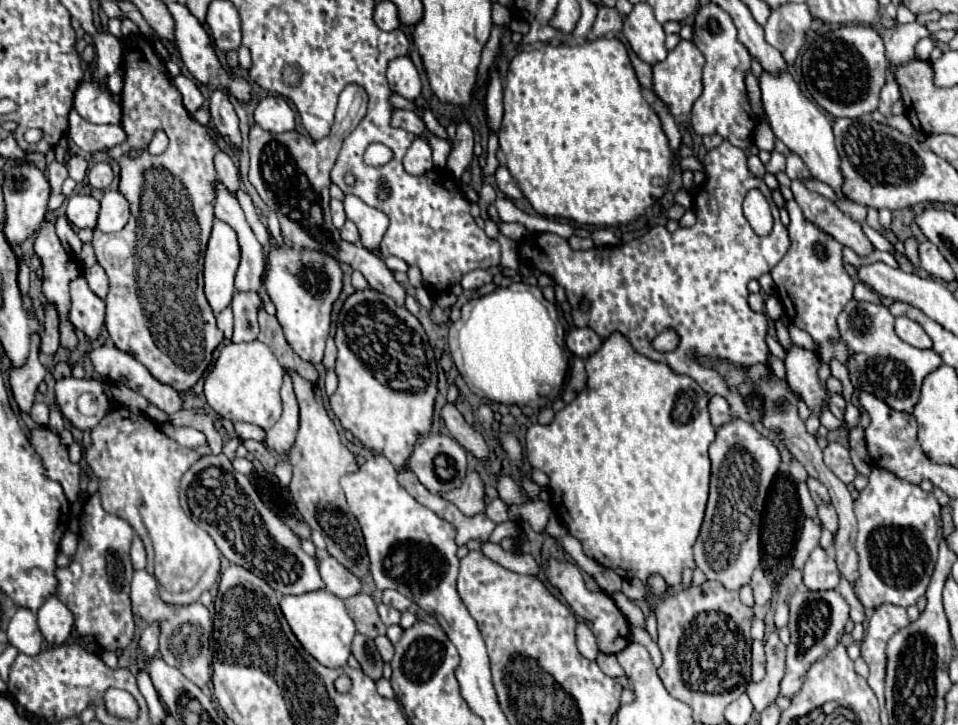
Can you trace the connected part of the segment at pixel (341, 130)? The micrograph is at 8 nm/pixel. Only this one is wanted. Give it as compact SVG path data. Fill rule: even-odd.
M347 85L339 95L335 120L330 130L331 137L325 137L320 141L313 142L310 136L299 135L297 131L279 135L269 131L257 131L257 125L253 125L249 133L249 157L251 157L249 179L259 191L261 199L269 205L269 209L277 213L281 233L289 243L335 255L339 263L347 263L353 269L361 271L369 281L371 289L389 295L391 299L395 299L397 305L403 307L407 293L393 279L393 273L373 251L343 241L339 237L339 231L333 227L329 213L329 187L331 187L329 173L335 165L335 159L339 155L345 137L363 119L365 103L367 93L359 85Z

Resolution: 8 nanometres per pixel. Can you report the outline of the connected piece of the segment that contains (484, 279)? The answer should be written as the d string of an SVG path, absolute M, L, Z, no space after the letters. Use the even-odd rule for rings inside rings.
M475 269L475 271L467 273L467 275L463 277L463 281L461 281L463 289L477 289L477 287L483 287L483 285L487 285L487 283L491 283L491 275L489 275L489 271L485 271L485 269Z

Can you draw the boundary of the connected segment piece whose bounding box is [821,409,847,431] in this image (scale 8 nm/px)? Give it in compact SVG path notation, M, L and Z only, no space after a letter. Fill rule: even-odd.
M825 409L825 411L821 413L821 425L823 425L823 427L827 427L829 431L831 431L831 429L847 427L847 425L845 425L845 421L839 421L835 415L831 415L831 411L829 411L829 409Z

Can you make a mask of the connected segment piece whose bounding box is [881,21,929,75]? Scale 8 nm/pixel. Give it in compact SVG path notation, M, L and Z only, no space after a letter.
M913 21L913 23L897 23L891 29L883 29L881 37L887 49L887 61L889 61L887 71L889 75L893 75L897 65L909 63L911 59L915 59L917 41L923 37L929 37L929 31L917 21Z

